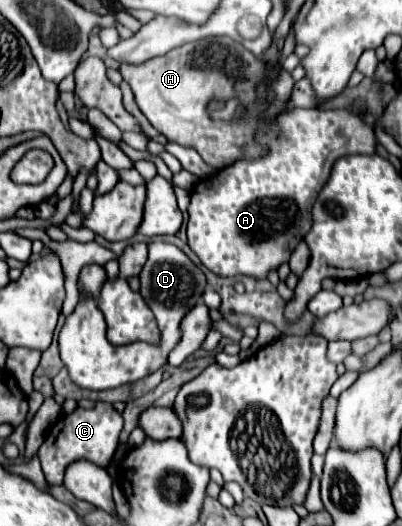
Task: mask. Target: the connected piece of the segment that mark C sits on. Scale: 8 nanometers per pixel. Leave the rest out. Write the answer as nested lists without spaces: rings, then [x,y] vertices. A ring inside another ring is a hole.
[[[97,401],[95,407],[91,409],[77,407],[73,413],[59,417],[53,423],[53,427],[47,431],[45,441],[39,447],[39,459],[47,483],[61,485],[65,477],[65,469],[79,459],[87,459],[95,465],[107,467],[119,447],[121,431],[123,431],[123,417],[113,409],[111,403],[103,403],[103,401]]]

